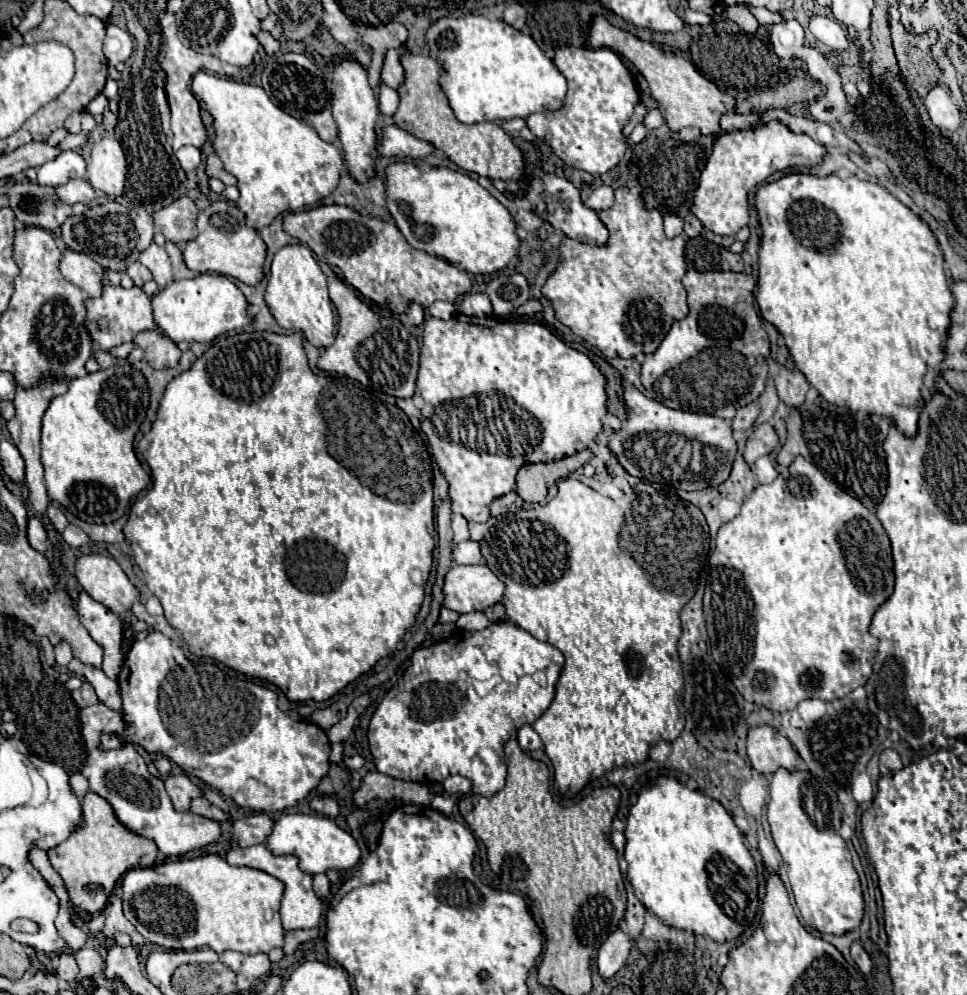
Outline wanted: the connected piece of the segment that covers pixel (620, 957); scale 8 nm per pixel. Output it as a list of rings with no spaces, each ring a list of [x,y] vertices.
[[[620,927],[614,929],[598,949],[596,963],[600,975],[604,979],[610,979],[614,973],[618,973],[624,967],[630,949],[632,949],[632,937],[624,933]]]

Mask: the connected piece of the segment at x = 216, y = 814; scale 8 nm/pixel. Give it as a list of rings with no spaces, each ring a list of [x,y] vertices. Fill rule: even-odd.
[[[198,797],[192,801],[192,807],[190,807],[192,813],[196,815],[202,815],[202,817],[208,817],[208,819],[214,819],[214,821],[226,821],[226,813],[218,807],[214,807],[208,799],[204,797]]]

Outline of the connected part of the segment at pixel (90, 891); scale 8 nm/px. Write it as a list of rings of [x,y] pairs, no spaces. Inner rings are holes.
[[[86,793],[80,799],[82,805],[82,825],[70,833],[66,841],[48,851],[48,859],[54,871],[62,877],[70,901],[88,911],[98,913],[104,909],[116,881],[130,869],[150,867],[156,861],[156,845],[150,839],[130,833],[114,817],[110,803],[96,793]]]

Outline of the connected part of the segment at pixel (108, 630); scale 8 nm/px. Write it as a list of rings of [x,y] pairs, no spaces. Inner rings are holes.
[[[82,593],[78,599],[78,615],[90,637],[104,649],[102,671],[106,677],[116,679],[122,667],[122,621],[108,607]]]

